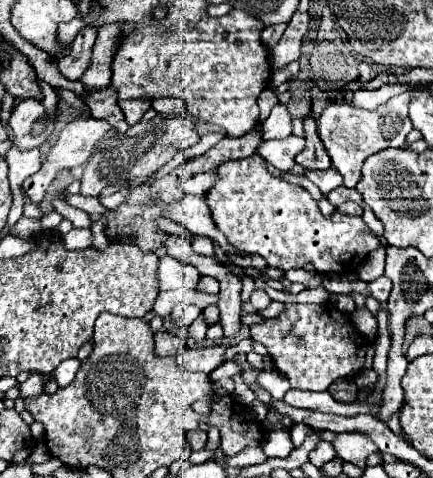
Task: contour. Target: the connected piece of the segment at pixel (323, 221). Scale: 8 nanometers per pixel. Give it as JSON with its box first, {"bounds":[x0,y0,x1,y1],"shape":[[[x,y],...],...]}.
{"bounds":[205,154,379,276],"shape":[[[253,154],[243,160],[225,162],[217,168],[219,178],[215,186],[205,194],[205,200],[213,212],[213,220],[217,222],[217,228],[227,236],[227,240],[237,246],[239,250],[245,250],[249,254],[259,254],[267,260],[269,266],[279,270],[289,268],[303,268],[305,264],[313,264],[317,272],[329,274],[329,276],[341,276],[343,268],[345,274],[353,272],[359,260],[363,260],[369,252],[373,252],[379,246],[379,240],[369,234],[365,222],[361,216],[345,216],[337,210],[331,216],[323,216],[317,208],[317,202],[309,196],[309,192],[301,186],[289,184],[281,178],[275,178],[267,166],[265,160],[259,158],[259,154]]]}

